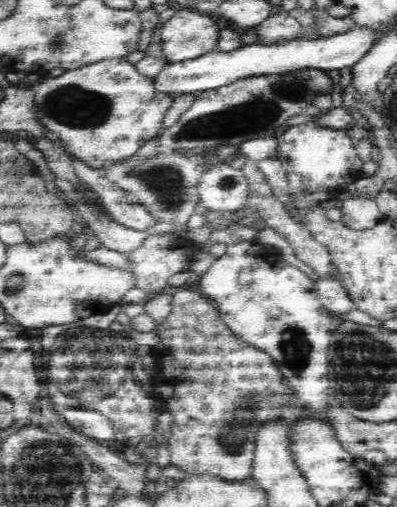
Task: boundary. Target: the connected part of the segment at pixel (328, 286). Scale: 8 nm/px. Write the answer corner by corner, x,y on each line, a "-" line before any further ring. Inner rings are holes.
323,276
316,281
318,300
333,313
347,313
354,307
344,284
337,277

